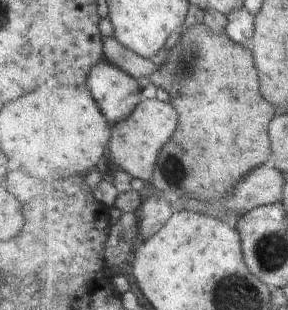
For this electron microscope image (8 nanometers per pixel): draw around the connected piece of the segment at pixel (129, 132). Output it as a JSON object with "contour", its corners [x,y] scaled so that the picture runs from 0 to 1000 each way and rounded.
{"contour":[[[552,319],[497,323],[458,381],[424,390],[392,413],[392,448],[385,452],[382,510],[465,574],[497,581],[521,594],[535,581],[535,548],[556,510],[569,465],[604,439],[625,400],[625,368],[590,329]]]}

